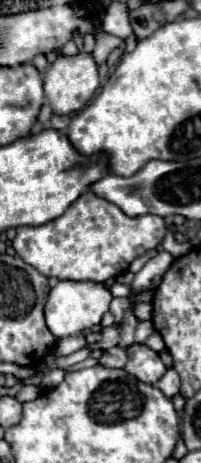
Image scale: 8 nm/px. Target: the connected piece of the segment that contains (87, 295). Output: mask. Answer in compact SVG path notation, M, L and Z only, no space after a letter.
M62 280L58 282L56 288L50 290L50 296L44 306L44 318L48 330L60 340L68 336L80 336L92 326L98 326L104 312L108 312L108 304L112 300L112 294L108 288L100 282L72 282L72 280Z

